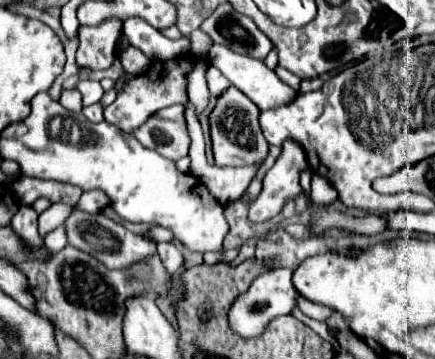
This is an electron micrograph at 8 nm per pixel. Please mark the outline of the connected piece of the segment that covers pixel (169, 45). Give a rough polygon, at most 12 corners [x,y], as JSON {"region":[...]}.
{"region":[[140,17],[124,35],[152,61],[188,53],[188,37],[170,41]]}

